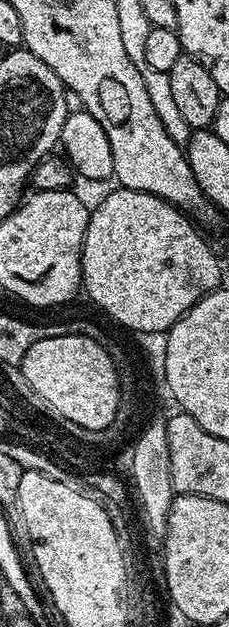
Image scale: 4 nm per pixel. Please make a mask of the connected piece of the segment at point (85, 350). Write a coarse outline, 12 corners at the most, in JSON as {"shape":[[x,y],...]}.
{"shape":[[48,336],[19,367],[62,421],[111,426],[120,382],[99,342]]}

